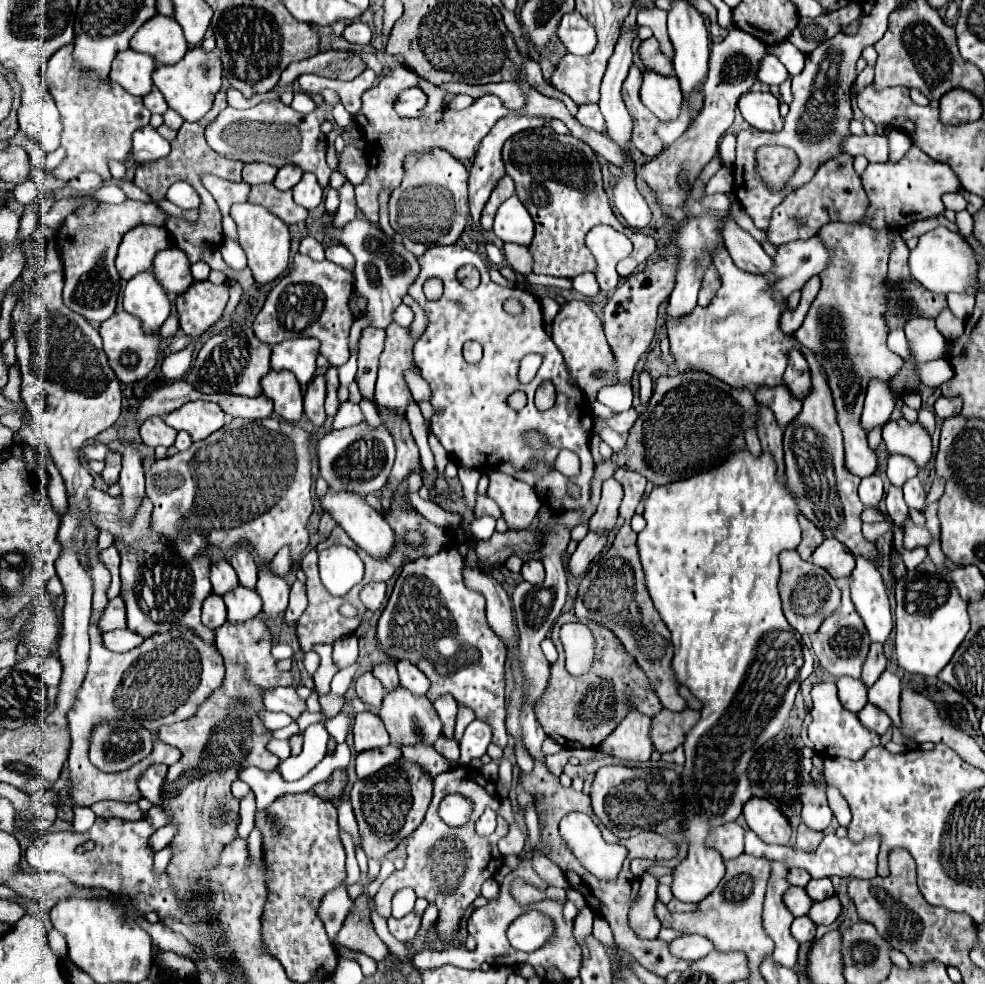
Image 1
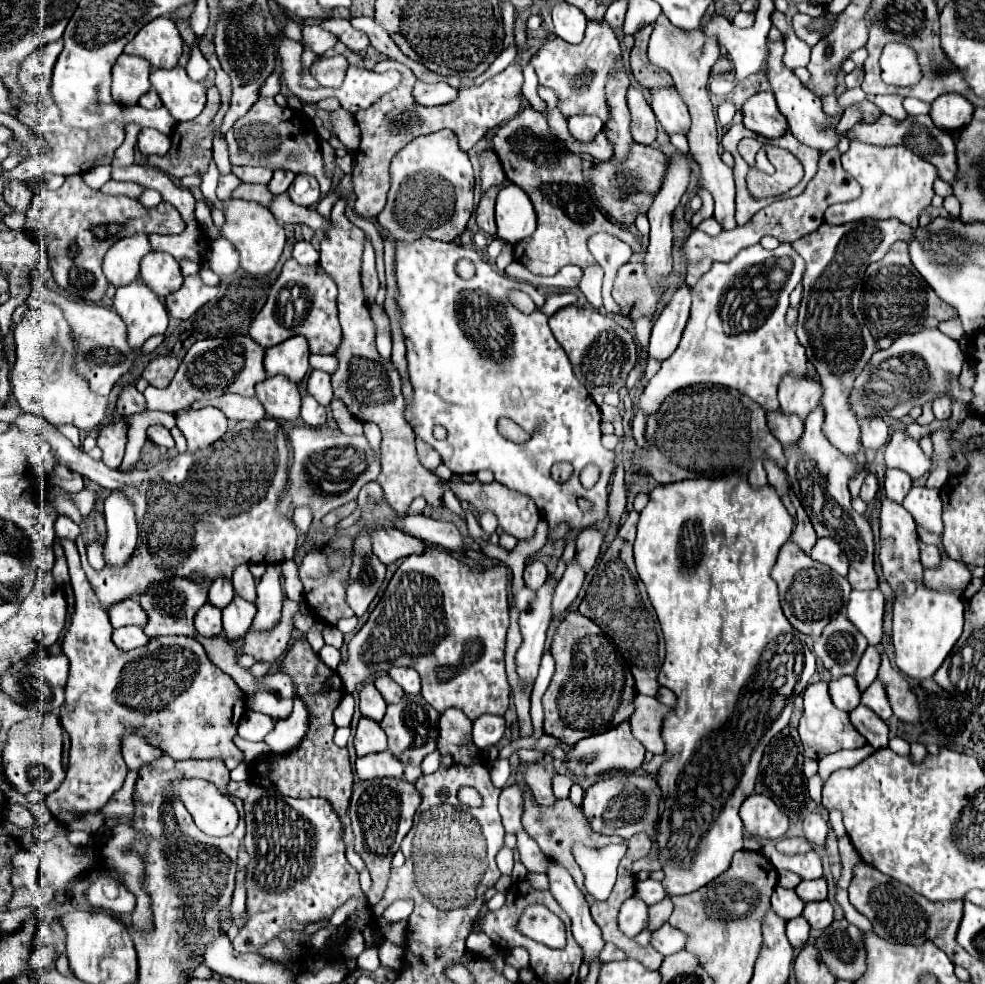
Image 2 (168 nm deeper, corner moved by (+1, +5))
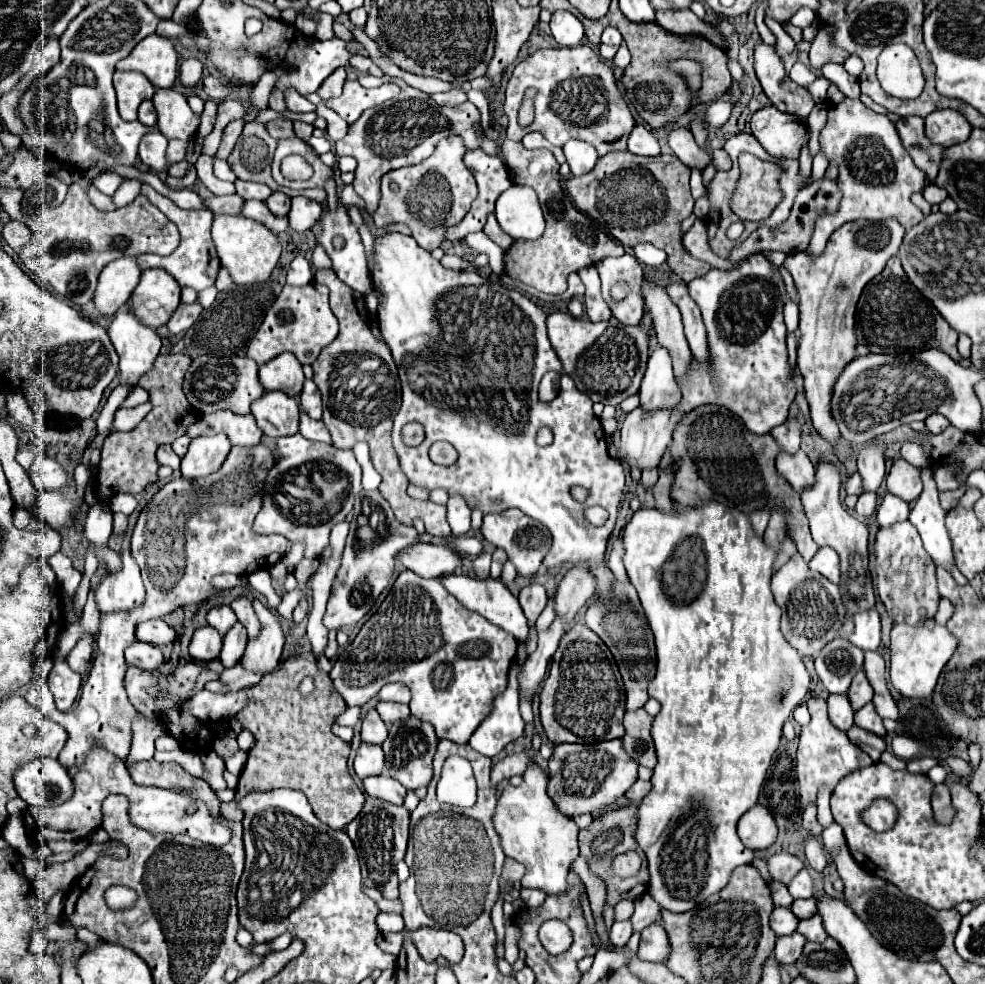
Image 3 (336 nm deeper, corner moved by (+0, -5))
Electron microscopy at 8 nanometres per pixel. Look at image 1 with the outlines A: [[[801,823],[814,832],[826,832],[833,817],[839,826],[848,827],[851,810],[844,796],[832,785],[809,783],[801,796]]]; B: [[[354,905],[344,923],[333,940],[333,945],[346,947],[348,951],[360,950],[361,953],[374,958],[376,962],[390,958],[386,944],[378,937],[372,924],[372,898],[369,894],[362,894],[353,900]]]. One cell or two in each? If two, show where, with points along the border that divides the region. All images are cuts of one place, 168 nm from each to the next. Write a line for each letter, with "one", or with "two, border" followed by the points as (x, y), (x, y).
A: two, border (825, 784), (826, 799), (833, 816)
B: one

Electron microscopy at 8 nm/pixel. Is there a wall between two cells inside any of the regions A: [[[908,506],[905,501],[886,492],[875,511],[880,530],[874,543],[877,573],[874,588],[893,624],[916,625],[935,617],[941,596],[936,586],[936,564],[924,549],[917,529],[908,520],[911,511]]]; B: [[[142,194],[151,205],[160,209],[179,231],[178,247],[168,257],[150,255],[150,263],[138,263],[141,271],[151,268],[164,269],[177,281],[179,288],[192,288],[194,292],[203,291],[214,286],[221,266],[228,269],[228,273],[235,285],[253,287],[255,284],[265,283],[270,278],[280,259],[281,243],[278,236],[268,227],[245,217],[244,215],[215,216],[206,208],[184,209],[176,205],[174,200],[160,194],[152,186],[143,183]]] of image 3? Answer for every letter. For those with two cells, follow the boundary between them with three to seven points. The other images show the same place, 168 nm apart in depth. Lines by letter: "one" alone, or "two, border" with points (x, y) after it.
A: two, border (907, 520), (893, 524), (880, 528)
B: two, border (214, 215), (212, 217), (210, 235), (215, 255), (221, 265)

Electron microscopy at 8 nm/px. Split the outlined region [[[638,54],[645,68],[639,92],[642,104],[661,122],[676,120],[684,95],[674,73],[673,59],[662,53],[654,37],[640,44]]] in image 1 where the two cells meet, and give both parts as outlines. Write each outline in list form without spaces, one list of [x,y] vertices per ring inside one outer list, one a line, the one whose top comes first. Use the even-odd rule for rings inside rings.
[[[650,37],[643,41],[638,48],[638,54],[646,70],[652,70],[661,76],[675,75],[673,59],[662,53],[656,38]]]
[[[645,69],[642,72],[642,81],[639,92],[642,104],[661,122],[676,120],[681,113],[684,99],[678,77],[661,76]]]

